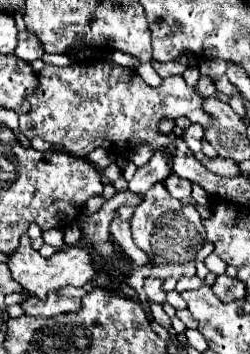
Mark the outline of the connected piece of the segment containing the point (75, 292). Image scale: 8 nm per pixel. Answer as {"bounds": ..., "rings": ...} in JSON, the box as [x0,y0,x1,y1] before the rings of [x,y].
{"bounds":[23,287,87,317],"rings":[[[63,287],[59,291],[51,291],[45,299],[29,297],[23,305],[27,315],[41,315],[41,317],[55,317],[61,313],[75,313],[81,311],[81,299],[87,293],[83,287]]]}

